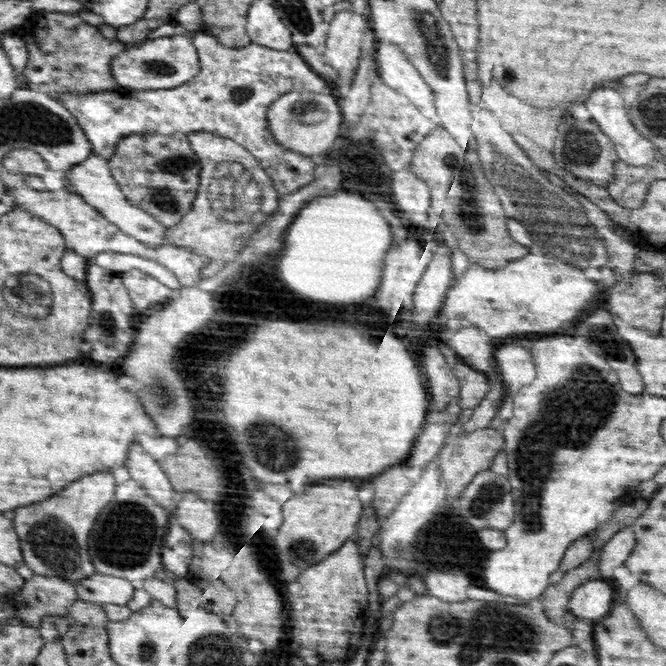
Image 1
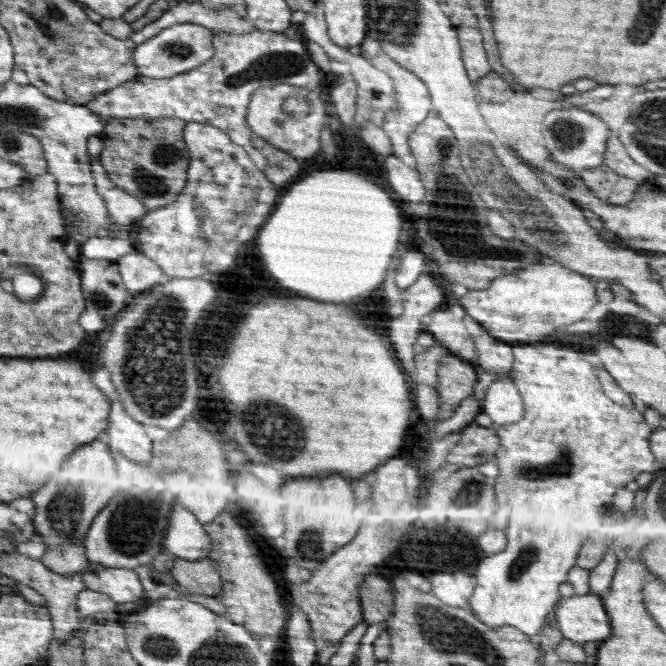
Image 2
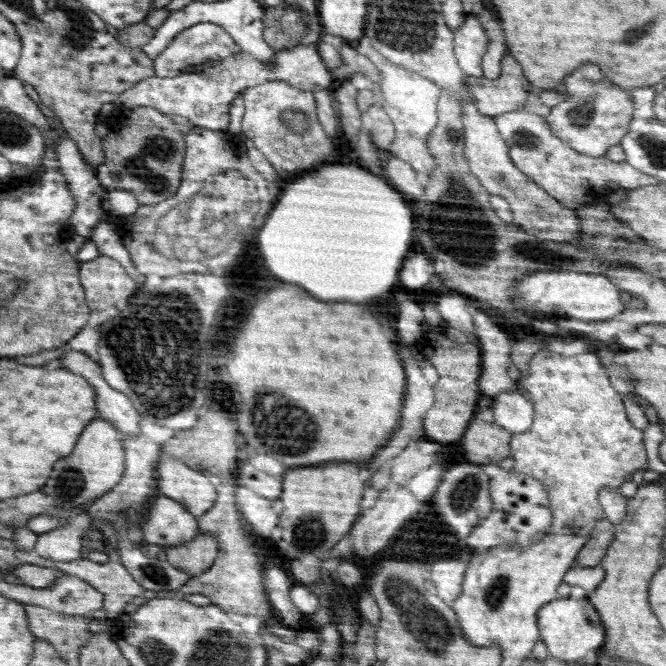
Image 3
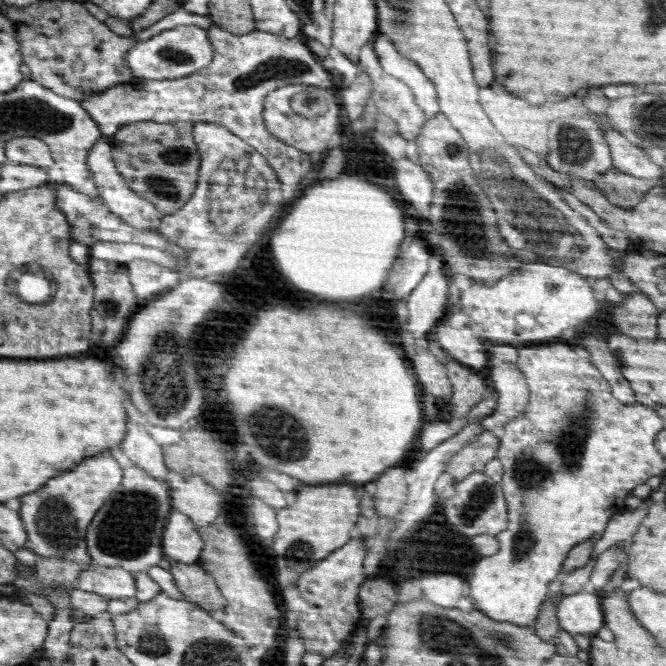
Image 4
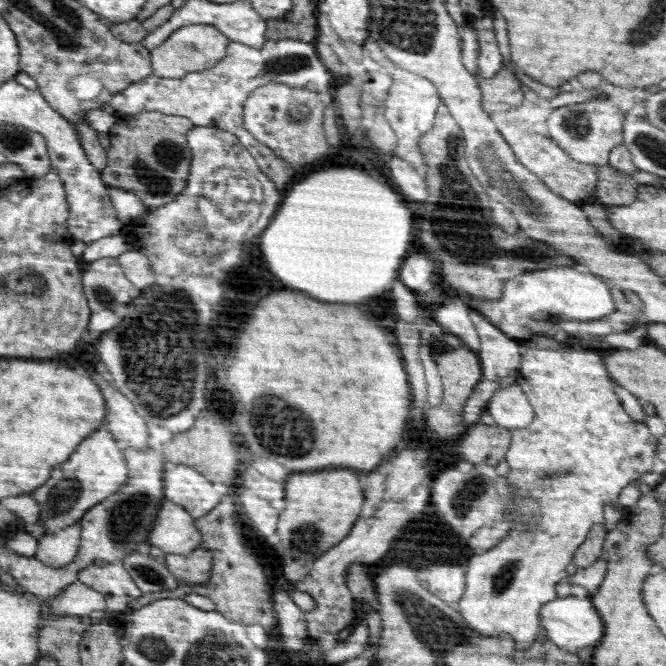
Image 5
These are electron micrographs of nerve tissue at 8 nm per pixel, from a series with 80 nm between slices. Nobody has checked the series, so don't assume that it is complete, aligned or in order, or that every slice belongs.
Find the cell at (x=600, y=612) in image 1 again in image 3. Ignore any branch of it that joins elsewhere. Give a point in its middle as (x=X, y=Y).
(x=571, y=630)

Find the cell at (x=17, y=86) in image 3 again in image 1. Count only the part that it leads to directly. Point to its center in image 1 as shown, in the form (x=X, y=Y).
(x=32, y=121)

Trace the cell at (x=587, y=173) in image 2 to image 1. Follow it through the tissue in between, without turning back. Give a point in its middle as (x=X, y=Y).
(x=630, y=186)

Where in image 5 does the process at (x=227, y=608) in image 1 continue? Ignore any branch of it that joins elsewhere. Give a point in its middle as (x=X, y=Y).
(x=193, y=570)

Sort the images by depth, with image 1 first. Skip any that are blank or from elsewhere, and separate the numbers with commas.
1, 4, 2, 5, 3

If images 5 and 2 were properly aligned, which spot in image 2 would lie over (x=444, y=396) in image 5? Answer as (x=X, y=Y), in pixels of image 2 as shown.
(x=437, y=395)

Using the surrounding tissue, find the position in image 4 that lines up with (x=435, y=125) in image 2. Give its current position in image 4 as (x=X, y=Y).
(x=442, y=126)

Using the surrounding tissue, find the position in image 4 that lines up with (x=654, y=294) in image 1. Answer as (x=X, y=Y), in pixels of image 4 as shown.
(x=649, y=303)

